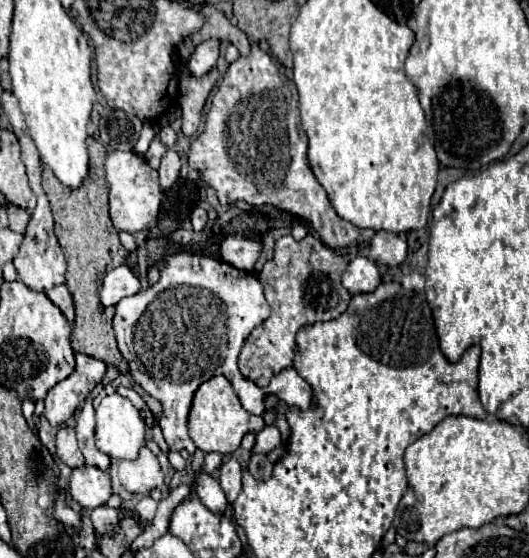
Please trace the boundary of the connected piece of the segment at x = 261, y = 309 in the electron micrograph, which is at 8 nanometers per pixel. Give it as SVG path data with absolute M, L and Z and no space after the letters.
M174 253L164 257L164 267L160 271L160 279L148 287L142 293L136 293L132 297L122 299L116 305L116 315L114 315L114 333L118 341L118 349L128 361L130 375L132 379L154 399L158 399L164 407L164 415L160 417L160 427L164 433L164 439L170 447L170 451L182 451L186 449L190 455L196 451L196 445L192 443L188 435L188 415L190 415L190 405L194 399L196 389L216 377L224 375L228 381L234 385L242 407L254 415L264 413L264 397L266 395L276 395L280 397L288 407L298 407L302 411L310 409L310 399L312 399L312 387L300 377L300 375L290 375L290 373L280 373L272 379L268 389L260 389L254 385L250 379L246 379L242 373L238 373L238 353L242 349L244 339L250 335L250 331L260 325L264 319L270 317L270 305L264 299L262 285L256 277L252 277L248 271L240 271L224 261L212 259L212 257L200 257L192 253Z

